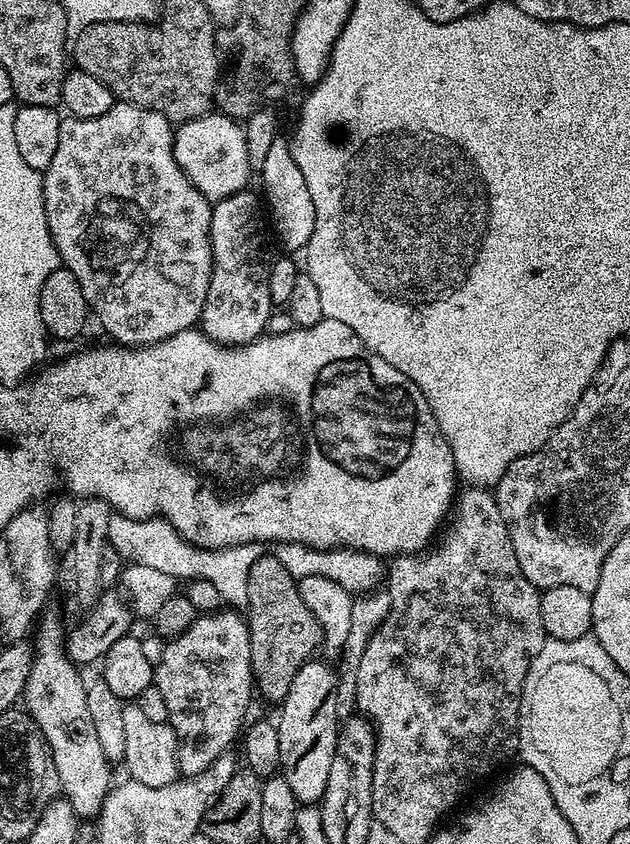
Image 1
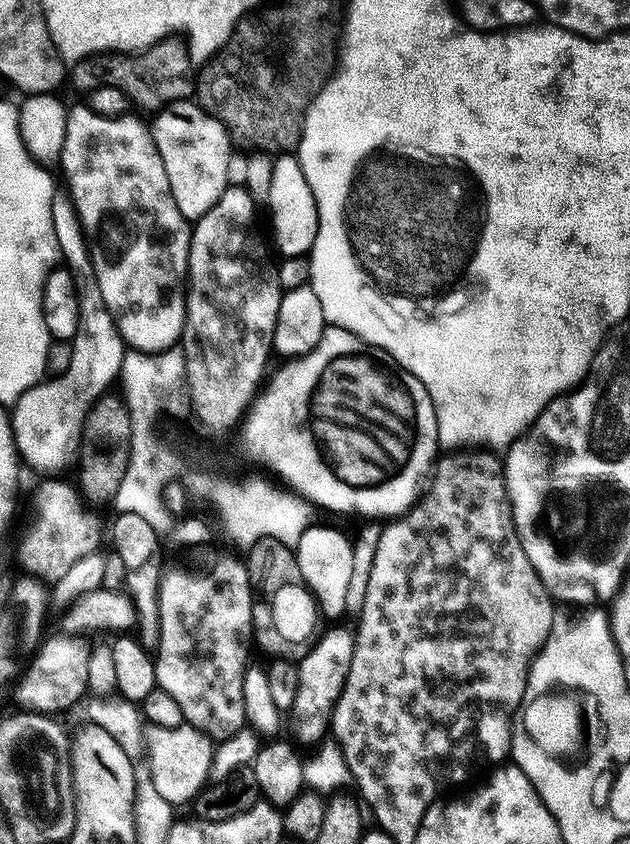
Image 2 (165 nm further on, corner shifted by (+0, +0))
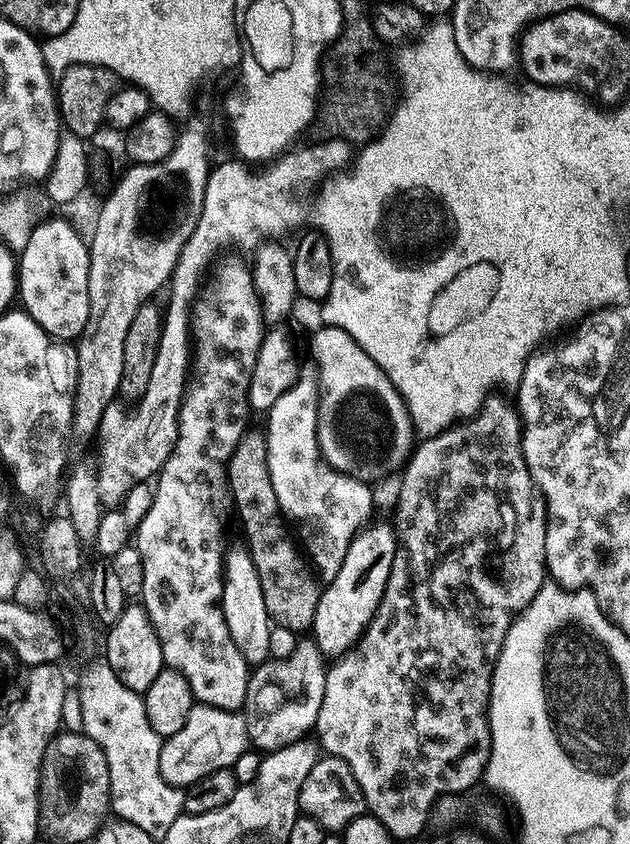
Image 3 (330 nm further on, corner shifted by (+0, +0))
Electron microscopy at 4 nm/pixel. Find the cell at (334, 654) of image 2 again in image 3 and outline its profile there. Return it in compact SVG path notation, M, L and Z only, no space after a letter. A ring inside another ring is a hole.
M391 523L374 524L365 526L356 533L350 542L350 550L346 550L346 559L338 569L338 574L334 574L334 578L323 585L318 598L310 636L325 658L339 658L350 651L374 618L378 602L382 602L397 542Z

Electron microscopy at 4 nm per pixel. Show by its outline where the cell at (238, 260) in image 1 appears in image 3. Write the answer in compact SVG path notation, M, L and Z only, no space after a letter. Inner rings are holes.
M228 256L225 260L219 260L215 261L210 275L203 281L196 299L192 302L192 311L190 313L190 379L187 381L187 387L184 389L180 412L177 414L177 441L174 442L172 453L166 458L166 462L161 466L158 475L155 477L154 485L156 484L156 493L153 494L152 498L150 497L150 503L147 505L145 514L141 518L140 524L134 529L134 548L136 544L137 554L144 559L140 564L141 570L144 571L144 577L140 580L140 592L144 595L142 603L144 609L148 611L148 617L154 626L154 630L158 634L158 642L162 646L165 665L178 670L182 674L182 678L186 678L186 682L190 684L193 697L199 703L209 704L227 712L240 712L243 709L244 699L246 698L250 665L244 661L242 654L238 654L238 646L234 646L234 638L230 638L230 630L226 630L226 618L222 614L222 606L220 605L222 586L224 585L224 558L226 555L226 543L224 544L224 536L220 533L220 527L224 524L224 511L228 508L228 499L230 496L226 465L230 454L234 454L238 442L250 428L250 424L248 424L248 412L250 413L248 381L252 368L256 365L258 350L264 341L266 323L263 310L260 307L259 294L255 292L255 284L252 281L251 267L247 263L244 265L236 256Z

